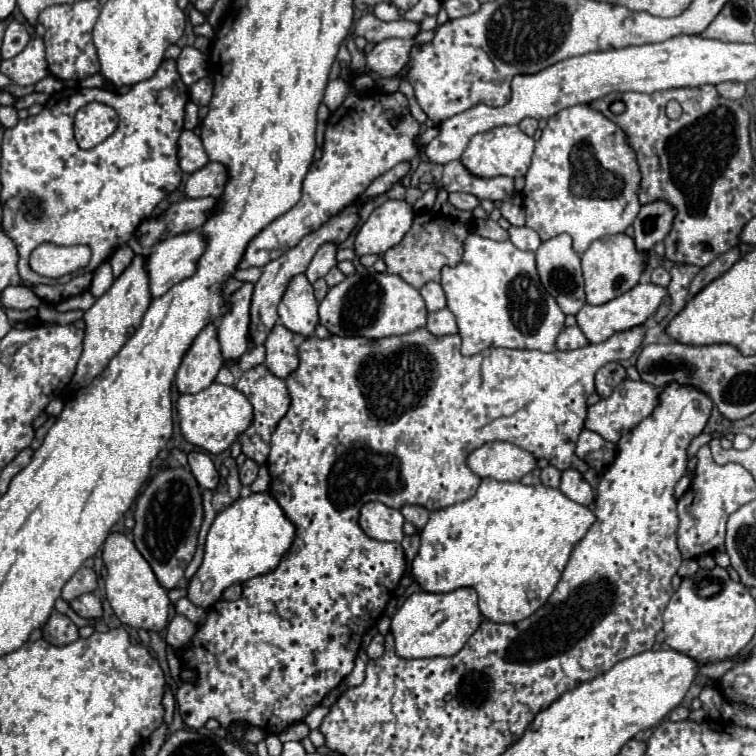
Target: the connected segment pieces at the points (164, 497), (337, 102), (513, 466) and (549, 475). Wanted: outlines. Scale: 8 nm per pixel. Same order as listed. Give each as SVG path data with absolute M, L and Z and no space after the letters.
M168 467L160 471L138 495L134 511L136 525L132 529L134 545L148 561L158 583L164 589L176 589L180 579L184 577L184 571L196 551L202 515L202 491L194 475L184 467Z
M342 79L330 81L326 95L324 95L324 103L328 105L328 109L336 111L344 103L344 97L348 95L348 91L350 91L350 85L346 81L342 81Z
M484 443L474 449L466 465L478 477L492 477L496 481L520 481L536 467L536 457L512 443Z
M552 465L544 467L542 473L540 473L542 485L546 485L546 487L558 487L558 485L560 485L560 475L562 475L562 473L560 473L556 467L552 467Z

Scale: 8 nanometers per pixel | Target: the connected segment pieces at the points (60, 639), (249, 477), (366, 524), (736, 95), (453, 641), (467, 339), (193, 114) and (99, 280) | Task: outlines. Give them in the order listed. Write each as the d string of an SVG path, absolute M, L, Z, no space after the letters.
M52 611L48 623L44 625L44 639L52 645L64 645L78 639L78 627L68 621L68 617L60 615L58 611Z
M246 459L244 465L240 467L240 481L242 481L242 485L252 485L256 475L258 475L258 463L252 461L252 459Z
M370 501L364 503L360 509L360 519L358 519L362 531L378 541L394 541L400 543L404 539L404 517L398 509L390 509L384 503Z
M718 83L716 91L726 99L742 99L746 93L746 87L744 83Z
M470 587L452 593L426 593L410 595L392 617L392 635L396 641L396 655L402 659L418 657L450 657L456 655L472 633L480 627L482 613L478 609L476 591Z
M470 233L464 241L464 255L456 267L444 267L440 285L446 293L446 307L452 311L462 337L462 353L476 355L488 347L510 347L510 349L538 349L554 351L556 335L564 329L564 313L558 303L544 291L534 263L532 251L520 251L512 241L492 241Z
M194 103L186 105L186 117L184 117L184 127L194 129L198 125L198 107Z
M104 261L104 263L94 271L94 275L92 275L90 293L92 293L94 297L102 297L102 295L110 289L112 281L114 281L114 275L112 275L110 263L108 263L108 261Z

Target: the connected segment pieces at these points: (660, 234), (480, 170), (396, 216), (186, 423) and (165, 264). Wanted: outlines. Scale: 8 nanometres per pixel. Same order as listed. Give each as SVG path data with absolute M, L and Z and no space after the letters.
M652 201L642 205L634 219L634 239L640 251L650 251L658 241L670 233L676 209L666 201Z
M494 127L486 133L478 133L470 139L468 149L462 155L462 165L476 177L496 177L496 175L506 175L506 177L524 177L534 153L534 139L528 137L526 133L520 131L520 127Z
M386 201L376 207L370 217L358 227L354 237L354 253L378 255L400 243L414 219L412 205L406 201Z
M212 383L208 389L194 395L180 395L176 409L184 439L208 453L226 451L236 441L236 435L240 435L240 431L252 423L252 405L248 399L236 387L220 383Z
M202 231L172 235L168 241L156 243L146 259L152 297L160 297L172 285L192 277L204 249L206 237Z

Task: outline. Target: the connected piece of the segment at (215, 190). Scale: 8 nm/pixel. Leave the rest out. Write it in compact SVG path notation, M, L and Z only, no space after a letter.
M206 163L202 169L194 171L186 181L186 195L196 197L220 197L228 181L228 171L222 163Z

